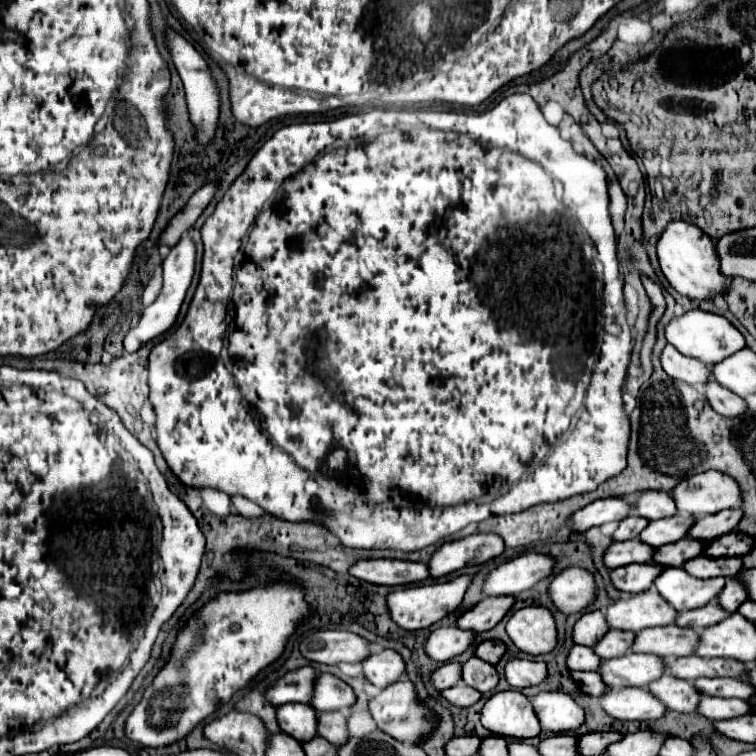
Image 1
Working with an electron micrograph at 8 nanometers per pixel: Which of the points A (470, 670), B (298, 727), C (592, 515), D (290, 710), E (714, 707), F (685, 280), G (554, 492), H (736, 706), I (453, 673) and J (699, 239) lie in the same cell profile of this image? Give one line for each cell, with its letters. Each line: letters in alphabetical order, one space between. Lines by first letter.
A
B D
C
E H
F J
G
I

